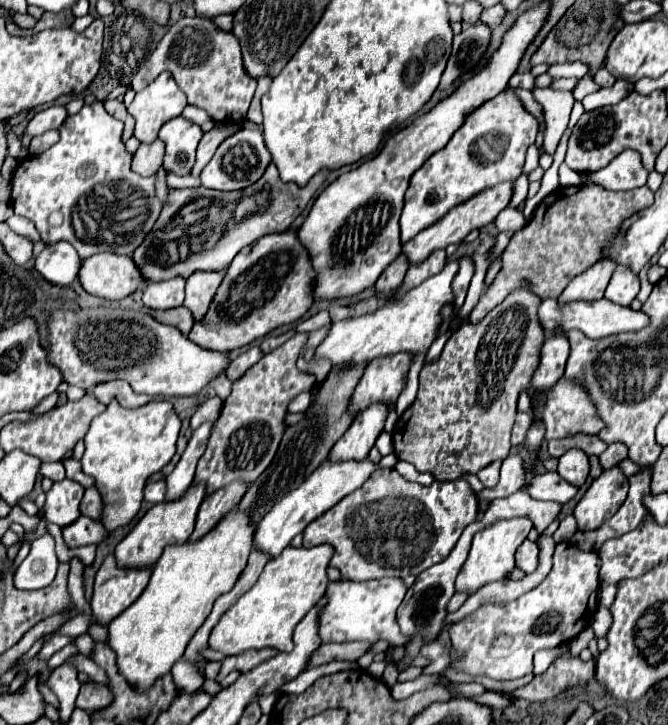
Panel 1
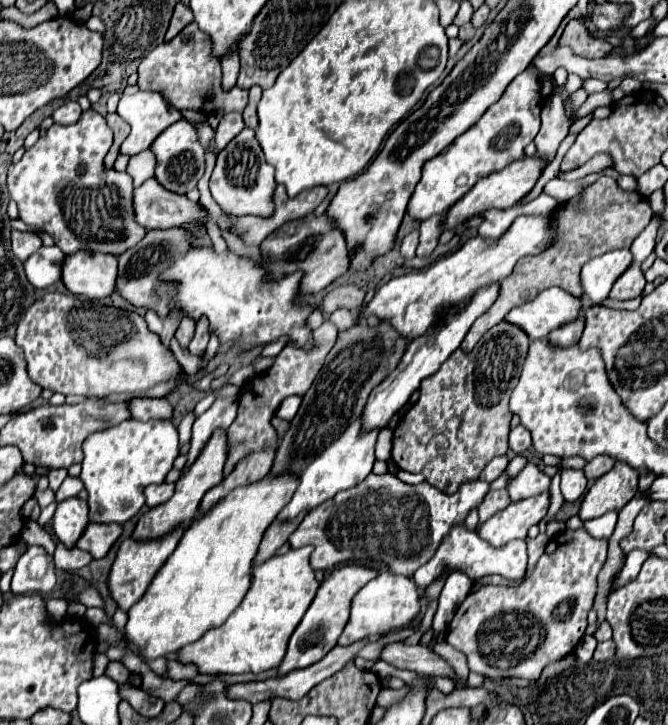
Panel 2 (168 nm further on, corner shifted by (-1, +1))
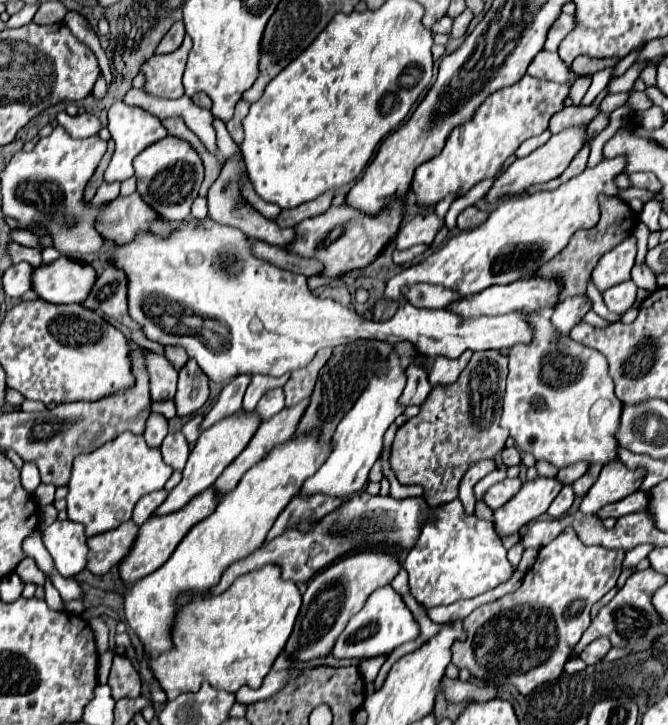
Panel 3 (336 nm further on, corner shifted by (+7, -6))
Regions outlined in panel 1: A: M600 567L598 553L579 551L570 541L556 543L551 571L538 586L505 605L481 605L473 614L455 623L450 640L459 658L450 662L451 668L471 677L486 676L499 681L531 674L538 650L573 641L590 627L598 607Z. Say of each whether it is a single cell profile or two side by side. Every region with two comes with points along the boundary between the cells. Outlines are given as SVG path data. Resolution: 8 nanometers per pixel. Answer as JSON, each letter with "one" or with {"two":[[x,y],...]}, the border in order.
{"A":"one"}

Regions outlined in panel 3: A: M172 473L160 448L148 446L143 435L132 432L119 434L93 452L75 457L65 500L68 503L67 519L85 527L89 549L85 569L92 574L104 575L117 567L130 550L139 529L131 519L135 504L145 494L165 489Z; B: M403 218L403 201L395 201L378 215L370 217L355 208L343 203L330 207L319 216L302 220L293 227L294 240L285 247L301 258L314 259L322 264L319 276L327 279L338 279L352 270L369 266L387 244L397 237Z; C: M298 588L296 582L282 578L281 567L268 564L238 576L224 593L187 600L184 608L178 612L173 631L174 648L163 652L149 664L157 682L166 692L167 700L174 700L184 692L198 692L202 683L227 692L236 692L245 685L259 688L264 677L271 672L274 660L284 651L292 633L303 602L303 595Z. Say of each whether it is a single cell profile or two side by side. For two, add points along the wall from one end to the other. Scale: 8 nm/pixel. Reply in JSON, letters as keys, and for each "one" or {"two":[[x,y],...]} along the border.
{"A":{"two":[[131,519],[120,523],[112,529],[87,537]]},"B":"one","C":"one"}

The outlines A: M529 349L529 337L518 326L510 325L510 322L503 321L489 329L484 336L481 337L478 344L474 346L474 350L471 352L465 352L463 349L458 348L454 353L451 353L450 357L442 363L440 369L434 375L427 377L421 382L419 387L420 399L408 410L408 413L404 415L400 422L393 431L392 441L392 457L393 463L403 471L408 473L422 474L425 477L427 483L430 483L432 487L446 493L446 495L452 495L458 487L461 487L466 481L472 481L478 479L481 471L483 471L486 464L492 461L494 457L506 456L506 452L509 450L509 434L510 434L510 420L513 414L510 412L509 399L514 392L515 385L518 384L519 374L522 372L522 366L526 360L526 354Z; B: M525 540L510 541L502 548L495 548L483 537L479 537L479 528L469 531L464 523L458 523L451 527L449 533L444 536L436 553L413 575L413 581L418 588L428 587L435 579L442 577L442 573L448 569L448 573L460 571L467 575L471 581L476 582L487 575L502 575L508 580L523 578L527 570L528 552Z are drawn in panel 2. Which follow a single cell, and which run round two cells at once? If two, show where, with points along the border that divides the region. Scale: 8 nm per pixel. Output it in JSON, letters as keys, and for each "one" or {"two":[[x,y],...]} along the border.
{"A":"one","B":"one"}

